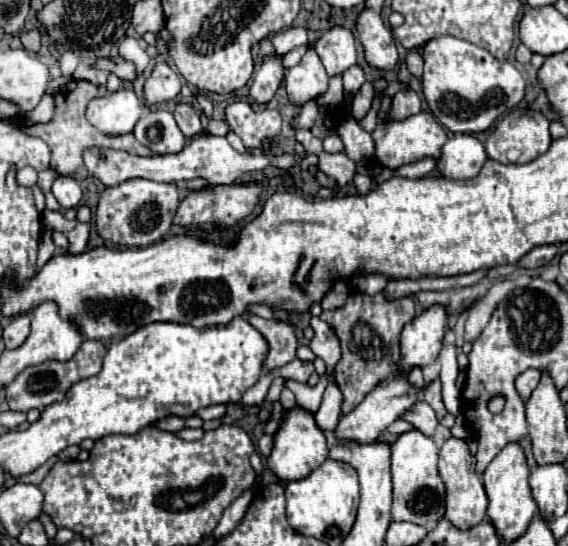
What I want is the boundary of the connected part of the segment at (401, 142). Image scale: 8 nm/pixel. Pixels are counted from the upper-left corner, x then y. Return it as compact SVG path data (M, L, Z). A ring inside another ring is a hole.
M389 97L383 99L379 115L377 115L377 129L371 133L375 139L375 163L389 167L389 169L397 169L401 165L421 161L423 157L429 157L429 155L437 159L443 143L447 141L445 129L433 119L431 113L425 113L425 111L413 117L407 117L405 121L393 121L389 125L383 125L383 119L387 117L387 111L389 111L389 103L391 103Z

